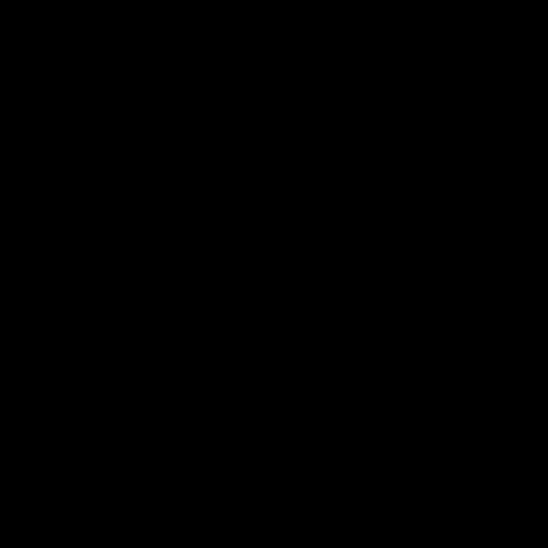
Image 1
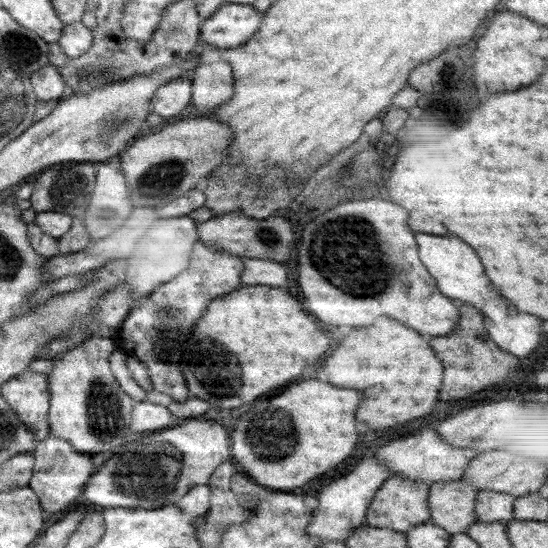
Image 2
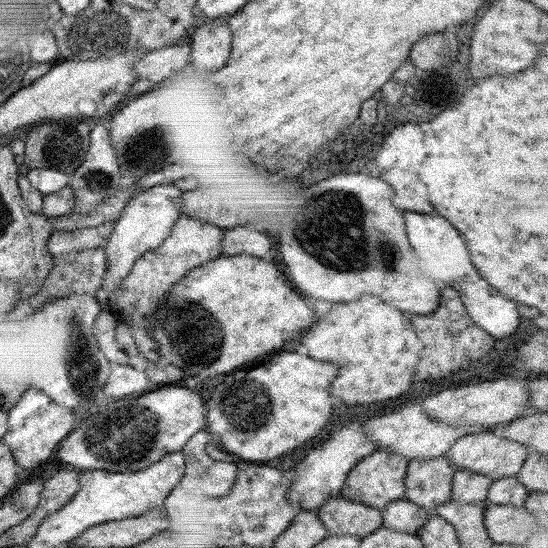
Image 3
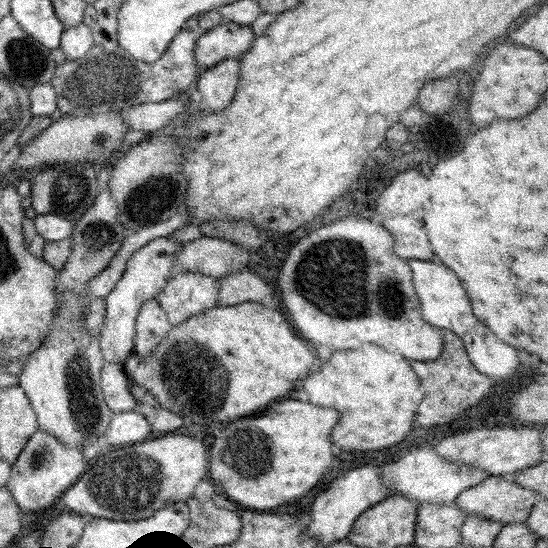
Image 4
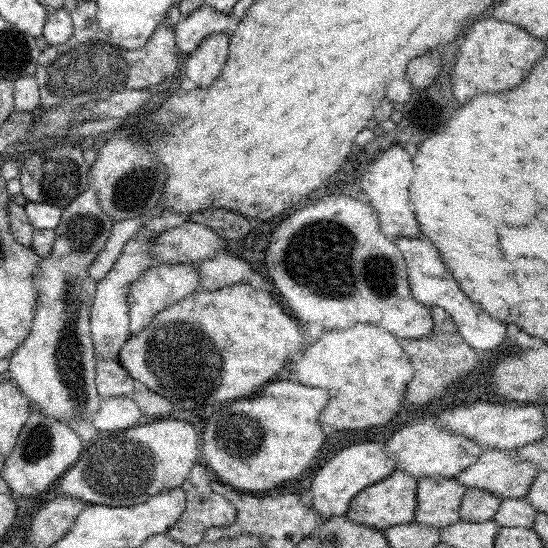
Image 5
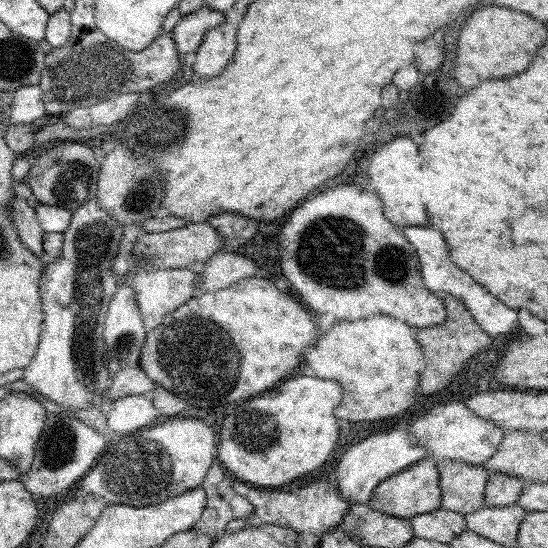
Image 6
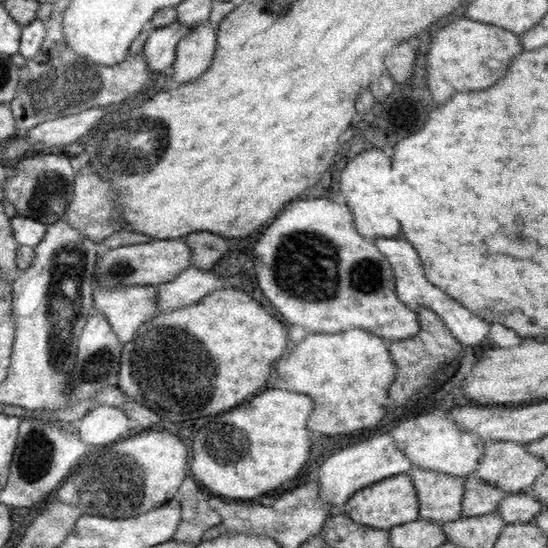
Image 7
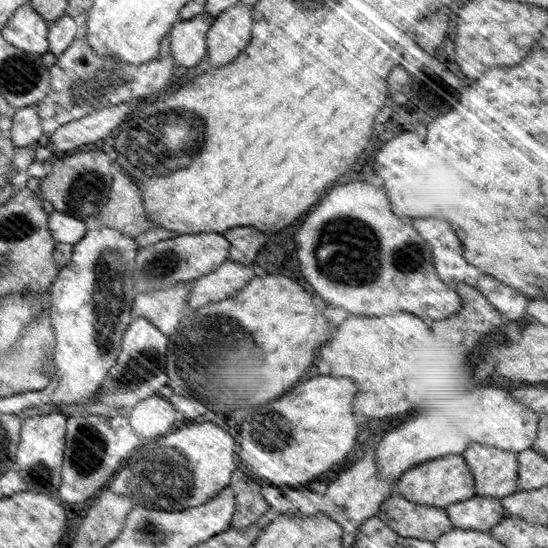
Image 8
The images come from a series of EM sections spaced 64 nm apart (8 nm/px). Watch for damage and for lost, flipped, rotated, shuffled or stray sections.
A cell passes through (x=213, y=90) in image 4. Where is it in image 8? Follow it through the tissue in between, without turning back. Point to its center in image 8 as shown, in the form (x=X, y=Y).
(x=230, y=32)

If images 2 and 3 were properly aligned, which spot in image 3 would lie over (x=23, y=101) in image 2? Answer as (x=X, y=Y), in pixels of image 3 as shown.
(x=22, y=59)

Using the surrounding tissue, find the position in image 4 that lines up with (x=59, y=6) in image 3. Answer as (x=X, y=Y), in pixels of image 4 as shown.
(x=65, y=54)

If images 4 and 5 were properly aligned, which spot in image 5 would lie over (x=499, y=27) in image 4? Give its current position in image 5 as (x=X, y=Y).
(x=484, y=5)

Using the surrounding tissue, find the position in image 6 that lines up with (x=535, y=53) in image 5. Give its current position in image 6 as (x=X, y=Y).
(x=540, y=39)

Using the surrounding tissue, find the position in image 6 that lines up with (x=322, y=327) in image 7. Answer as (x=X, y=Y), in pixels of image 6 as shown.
(x=347, y=313)

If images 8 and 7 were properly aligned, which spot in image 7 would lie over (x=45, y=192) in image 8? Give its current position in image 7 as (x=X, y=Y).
(x=7, y=193)

